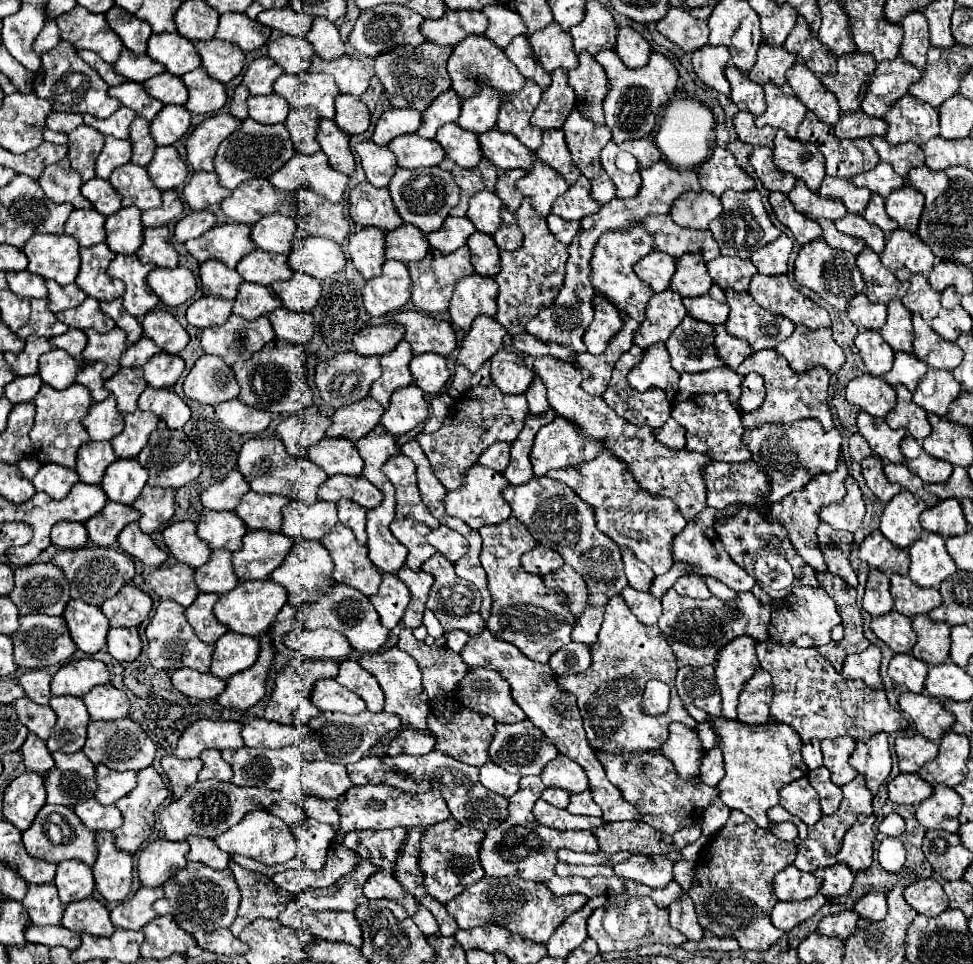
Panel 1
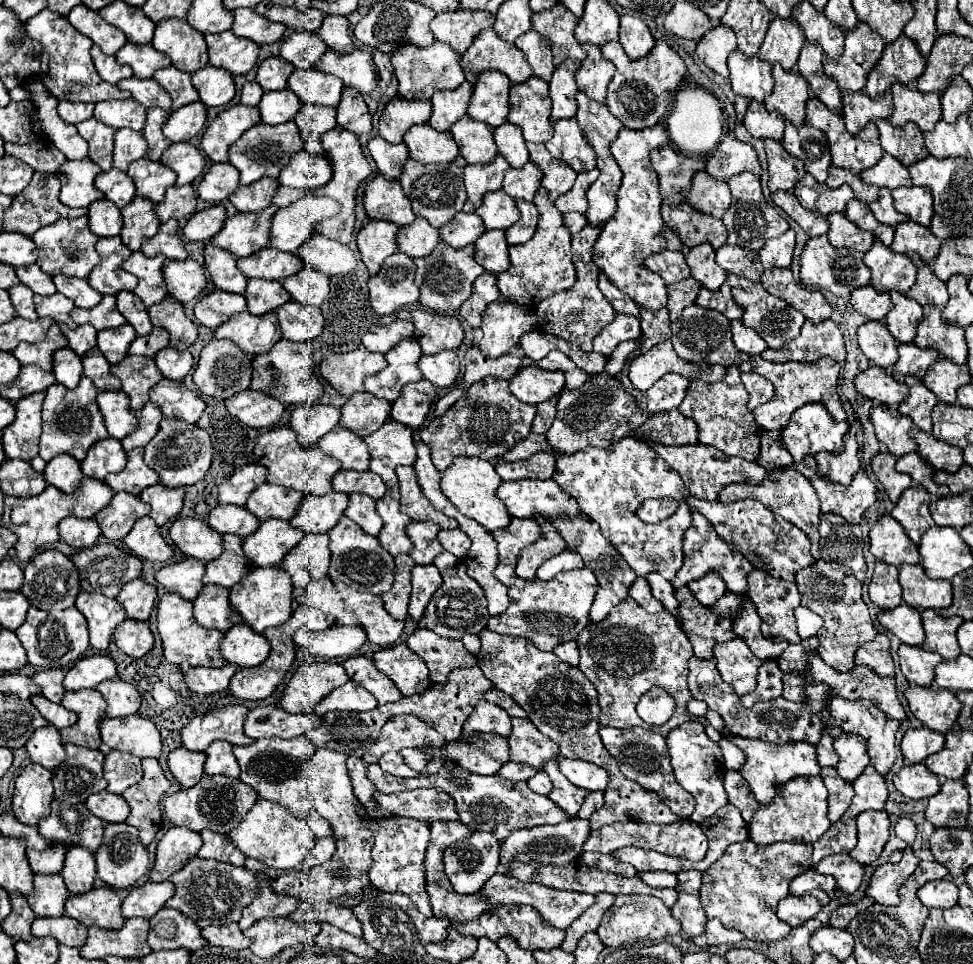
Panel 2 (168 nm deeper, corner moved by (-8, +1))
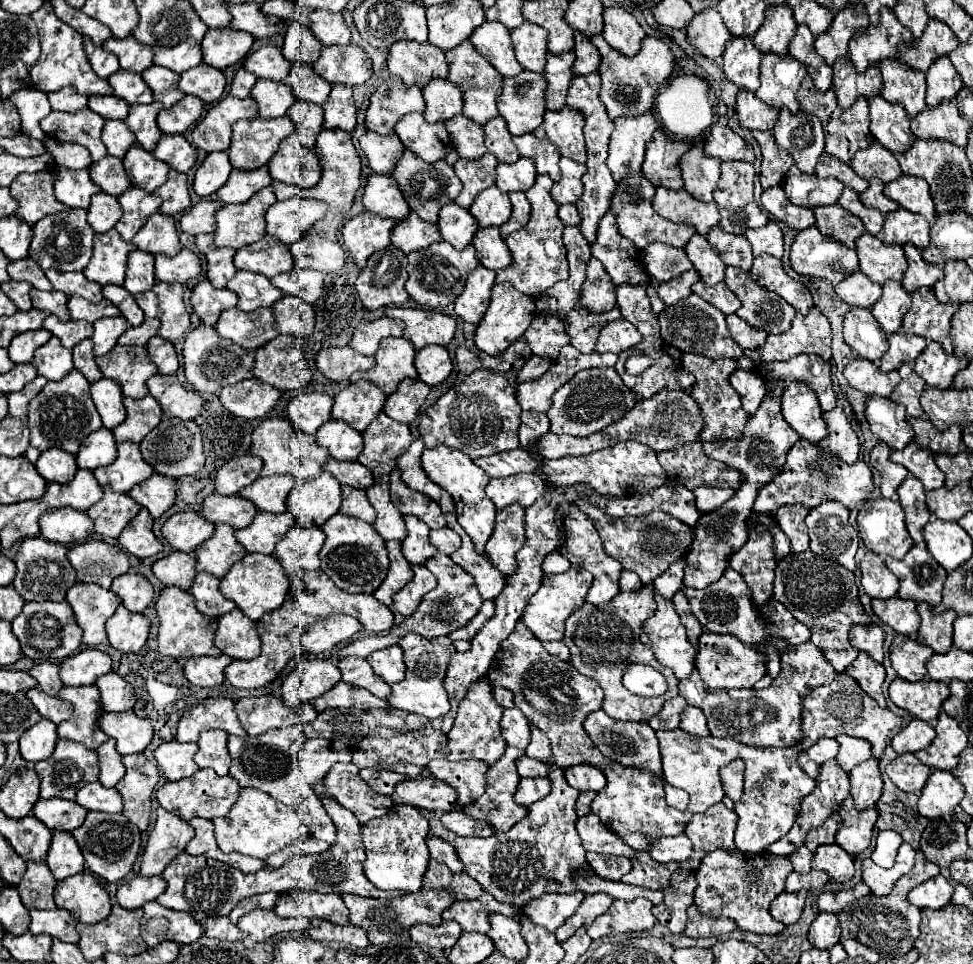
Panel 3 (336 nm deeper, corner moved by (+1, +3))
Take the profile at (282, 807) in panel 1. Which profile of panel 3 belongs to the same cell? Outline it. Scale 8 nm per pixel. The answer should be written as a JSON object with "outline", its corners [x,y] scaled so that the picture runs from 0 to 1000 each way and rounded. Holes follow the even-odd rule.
{"outline":[[[308,751],[288,755],[288,757],[275,757],[269,763],[263,763],[263,766],[234,763],[234,780],[238,784],[236,805],[240,809],[245,809],[247,815],[271,820],[273,824],[277,824],[286,832],[292,832],[294,836],[302,838],[308,846],[312,846],[317,851],[314,857],[319,859],[319,865],[323,869],[329,869],[329,871],[335,871],[337,876],[343,876],[345,873],[343,853],[335,844],[335,840],[333,840],[331,832],[327,830],[327,826],[323,824],[321,815],[314,813],[314,809],[310,807],[310,801],[308,801],[306,790],[304,790],[306,778],[310,776],[312,768],[314,766],[312,766]]]}

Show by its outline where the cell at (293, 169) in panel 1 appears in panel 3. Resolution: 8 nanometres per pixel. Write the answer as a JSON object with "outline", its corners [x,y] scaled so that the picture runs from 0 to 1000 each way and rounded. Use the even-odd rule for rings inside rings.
{"outline":[[[298,145],[288,149],[288,156],[275,168],[275,176],[282,187],[302,191],[306,195],[321,195],[329,187],[329,170],[325,160]]]}

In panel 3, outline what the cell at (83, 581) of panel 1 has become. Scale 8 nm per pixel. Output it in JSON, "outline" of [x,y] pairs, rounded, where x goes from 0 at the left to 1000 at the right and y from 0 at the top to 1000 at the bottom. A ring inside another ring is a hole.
{"outline":[[[88,560],[74,566],[70,571],[70,581],[80,595],[80,604],[101,606],[105,610],[113,610],[119,598],[134,591],[129,573],[103,560]]]}

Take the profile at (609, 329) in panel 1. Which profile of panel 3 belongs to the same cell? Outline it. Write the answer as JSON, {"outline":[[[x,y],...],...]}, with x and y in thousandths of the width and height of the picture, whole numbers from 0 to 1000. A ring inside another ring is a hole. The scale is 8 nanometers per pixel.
{"outline":[[[635,330],[631,334],[625,334],[615,349],[613,355],[613,365],[629,365],[629,367],[637,367],[645,361],[650,361],[652,357],[656,357],[660,351],[656,346],[656,342],[641,330]]]}

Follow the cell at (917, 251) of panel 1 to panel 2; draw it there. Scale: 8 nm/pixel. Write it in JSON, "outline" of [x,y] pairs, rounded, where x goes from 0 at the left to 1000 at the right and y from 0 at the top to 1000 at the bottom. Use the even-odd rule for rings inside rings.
{"outline":[[[932,228],[932,230],[926,230],[922,232],[920,237],[920,249],[916,253],[918,261],[924,261],[924,263],[945,263],[951,272],[957,272],[965,257],[967,257],[967,251],[963,245],[959,245],[955,241],[955,237],[938,230],[938,228]]]}

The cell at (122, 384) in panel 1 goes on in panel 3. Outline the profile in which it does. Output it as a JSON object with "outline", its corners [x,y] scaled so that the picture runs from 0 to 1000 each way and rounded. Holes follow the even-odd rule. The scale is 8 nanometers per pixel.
{"outline":[[[119,357],[109,369],[101,369],[99,378],[109,392],[115,392],[125,400],[129,413],[148,413],[152,409],[150,394],[162,386],[148,359]]]}

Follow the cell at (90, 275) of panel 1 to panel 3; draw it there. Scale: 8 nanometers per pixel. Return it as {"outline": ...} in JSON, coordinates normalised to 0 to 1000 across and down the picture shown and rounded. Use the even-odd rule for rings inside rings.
{"outline":[[[117,237],[107,243],[99,243],[95,272],[86,278],[86,286],[103,297],[125,297],[129,288],[129,268],[136,259],[140,259],[140,255],[125,249]]]}

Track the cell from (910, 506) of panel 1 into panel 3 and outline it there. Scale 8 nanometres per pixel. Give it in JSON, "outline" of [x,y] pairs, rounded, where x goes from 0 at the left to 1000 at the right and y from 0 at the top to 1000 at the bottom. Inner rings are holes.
{"outline":[[[933,494],[923,506],[923,521],[931,533],[931,548],[939,562],[948,560],[948,548],[956,539],[956,531],[950,523],[948,500],[939,494]]]}

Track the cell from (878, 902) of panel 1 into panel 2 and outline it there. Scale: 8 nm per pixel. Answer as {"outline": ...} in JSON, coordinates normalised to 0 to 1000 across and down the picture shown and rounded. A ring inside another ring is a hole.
{"outline":[[[932,878],[924,896],[903,896],[901,898],[889,927],[910,940],[924,938],[924,921],[936,909],[942,896],[945,896],[945,890]]]}

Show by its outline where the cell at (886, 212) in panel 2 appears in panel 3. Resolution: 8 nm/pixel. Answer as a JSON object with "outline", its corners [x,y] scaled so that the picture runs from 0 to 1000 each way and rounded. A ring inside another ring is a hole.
{"outline":[[[900,185],[894,187],[894,195],[884,201],[886,212],[892,214],[892,216],[900,216],[900,218],[904,218],[906,222],[913,222],[913,220],[923,218],[923,212],[917,210],[915,205],[911,205],[911,203],[906,201],[906,195],[909,195],[909,189],[904,189],[904,187],[900,187]]]}

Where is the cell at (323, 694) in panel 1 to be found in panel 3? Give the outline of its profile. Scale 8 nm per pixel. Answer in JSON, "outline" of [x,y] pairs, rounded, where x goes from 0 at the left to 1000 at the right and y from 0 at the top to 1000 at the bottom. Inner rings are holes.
{"outline":[[[347,707],[339,718],[335,718],[331,724],[321,726],[321,732],[331,739],[335,734],[395,734],[399,737],[401,730],[382,722],[378,716],[374,714],[366,714],[358,707]]]}

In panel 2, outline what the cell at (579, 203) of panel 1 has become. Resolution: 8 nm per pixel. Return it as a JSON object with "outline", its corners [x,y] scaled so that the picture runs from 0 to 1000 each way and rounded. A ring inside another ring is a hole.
{"outline":[[[614,174],[593,180],[593,187],[591,187],[589,195],[583,201],[579,201],[579,203],[575,203],[570,207],[570,214],[575,216],[575,220],[579,220],[579,222],[581,220],[597,220],[597,222],[601,222],[601,218],[603,218],[601,199],[603,199],[605,191],[609,191],[614,187],[614,183],[616,183]]]}

